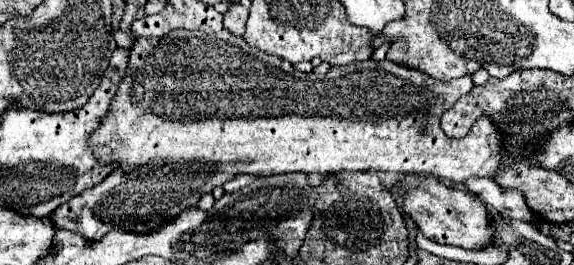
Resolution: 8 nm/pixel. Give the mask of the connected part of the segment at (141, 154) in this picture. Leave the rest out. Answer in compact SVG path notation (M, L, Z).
M226 28L218 34L202 34L198 30L172 30L166 36L160 38L136 38L134 46L130 48L130 62L128 72L124 76L124 82L120 82L120 88L116 96L112 98L112 108L104 116L104 120L98 124L98 128L90 134L88 146L92 148L92 154L96 154L96 160L100 162L118 162L118 166L94 188L80 192L60 208L56 208L54 214L50 214L50 220L56 224L56 228L72 230L82 234L88 240L100 240L108 230L132 230L132 232L148 232L154 230L160 222L174 218L184 208L192 208L198 204L198 198L206 192L212 192L212 188L222 186L236 174L254 174L254 176L272 176L272 174L286 174L286 172L320 172L320 174L336 174L344 170L384 170L384 172L418 172L418 174L432 174L446 182L464 184L468 178L494 178L496 172L500 172L500 164L504 160L504 134L492 124L490 116L480 116L470 128L470 132L456 140L448 138L440 124L438 116L442 116L448 108L452 108L464 94L468 94L474 88L472 74L440 82L432 76L406 68L400 64L394 64L390 60L364 60L364 62L352 62L346 66L331 66L325 78L314 78L314 74L302 74L294 72L294 66L286 60L280 60L276 56L268 56L266 52L258 52L258 48L252 48L242 36L232 36Z

